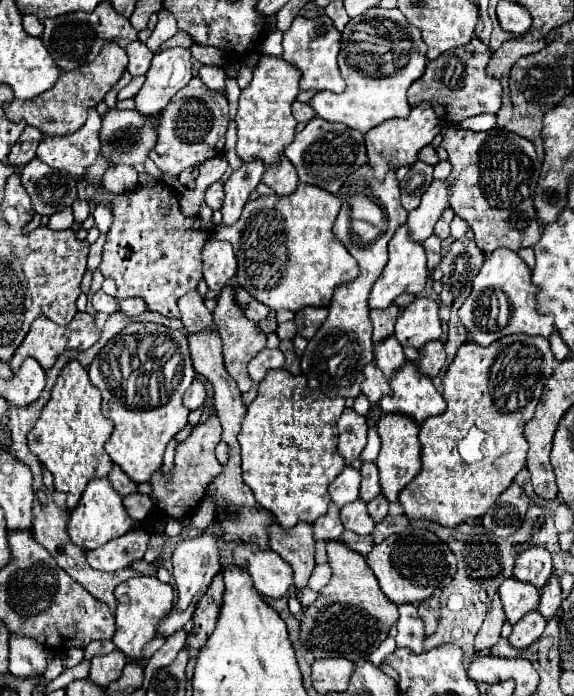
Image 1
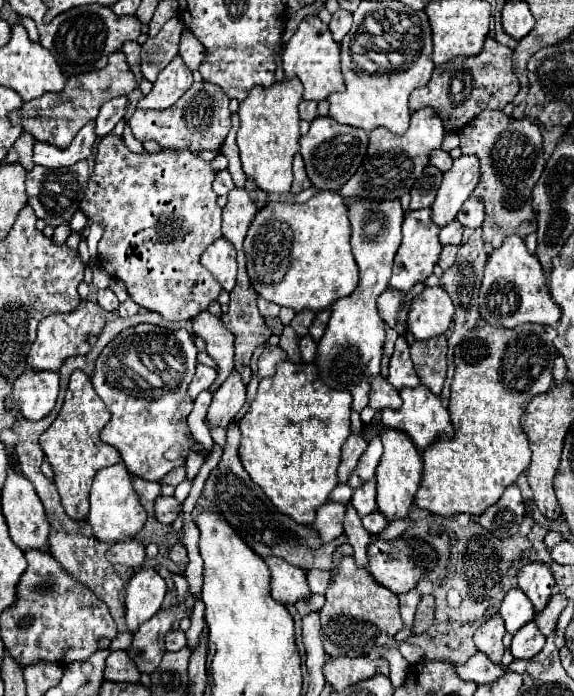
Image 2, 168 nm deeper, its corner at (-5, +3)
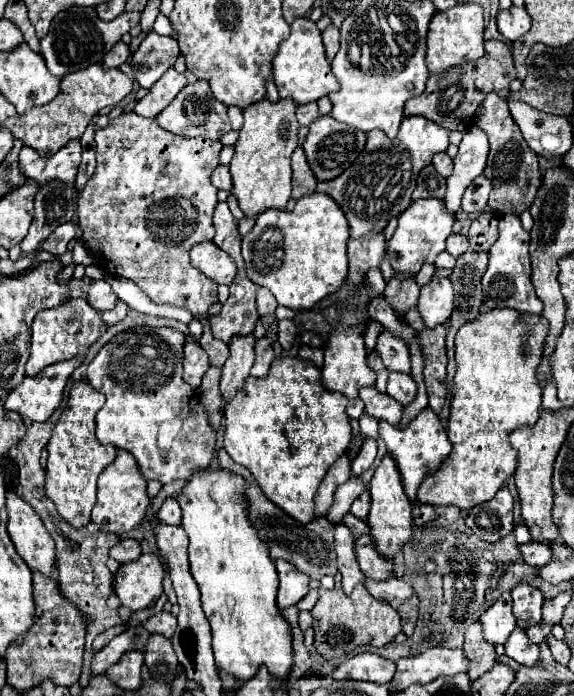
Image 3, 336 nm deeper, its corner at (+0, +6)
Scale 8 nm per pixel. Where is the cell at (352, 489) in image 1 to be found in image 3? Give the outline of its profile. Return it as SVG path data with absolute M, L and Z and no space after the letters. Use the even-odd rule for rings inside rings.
M365 440L365 444L361 446L361 452L357 454L357 458L351 464L351 470L355 476L361 476L375 460L377 456L377 440Z

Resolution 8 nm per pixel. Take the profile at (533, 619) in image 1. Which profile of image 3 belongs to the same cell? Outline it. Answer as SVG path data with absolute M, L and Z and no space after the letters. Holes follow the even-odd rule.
M515 628L505 642L505 654L521 666L533 666L539 660L539 646L527 638L523 628Z

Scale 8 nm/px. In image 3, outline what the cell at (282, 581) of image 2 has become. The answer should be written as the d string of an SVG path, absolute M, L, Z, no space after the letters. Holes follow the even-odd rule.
M283 560L275 562L279 574L279 592L277 592L277 608L289 608L297 604L309 592L309 576L297 570L293 564L285 564Z

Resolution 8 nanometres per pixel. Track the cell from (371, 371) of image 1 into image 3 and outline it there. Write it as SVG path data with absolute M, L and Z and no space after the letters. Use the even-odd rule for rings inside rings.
M361 388L361 400L365 404L365 412L373 416L375 420L385 420L389 424L399 424L401 422L401 404L397 400L391 400L389 394L377 392L377 388Z

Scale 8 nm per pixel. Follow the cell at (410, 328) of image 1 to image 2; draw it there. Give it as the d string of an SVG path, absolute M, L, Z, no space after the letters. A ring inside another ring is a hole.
M426 287L412 299L408 311L408 331L416 339L430 339L448 331L454 305L442 287Z

